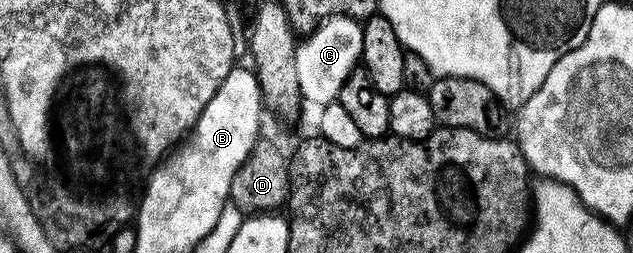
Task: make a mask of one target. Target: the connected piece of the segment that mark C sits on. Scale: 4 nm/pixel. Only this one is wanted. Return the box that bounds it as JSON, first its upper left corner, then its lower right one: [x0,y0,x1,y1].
[295,17,363,108]

